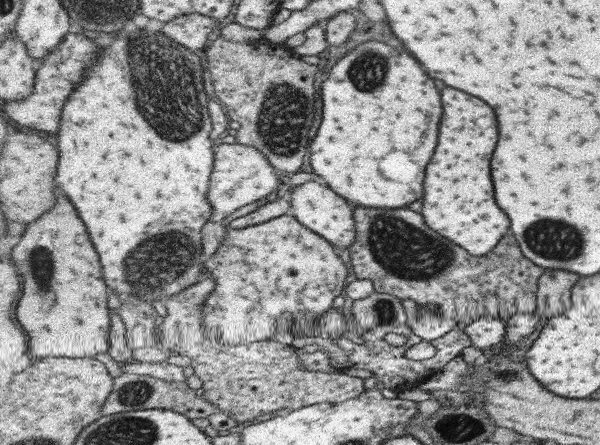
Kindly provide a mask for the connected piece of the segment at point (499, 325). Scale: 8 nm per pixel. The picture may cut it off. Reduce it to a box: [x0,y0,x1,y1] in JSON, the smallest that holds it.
[465,318,507,351]

